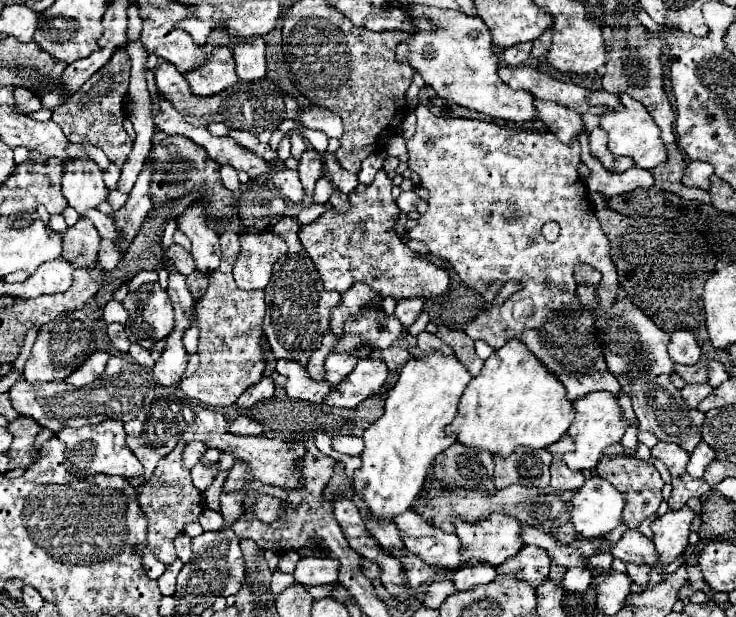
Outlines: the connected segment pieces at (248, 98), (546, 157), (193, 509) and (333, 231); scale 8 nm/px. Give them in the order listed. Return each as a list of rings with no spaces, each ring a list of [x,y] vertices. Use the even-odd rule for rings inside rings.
[[[162,62],[156,68],[156,86],[160,94],[164,94],[164,98],[168,98],[176,106],[176,110],[188,118],[190,124],[198,124],[198,126],[206,126],[210,122],[222,122],[230,130],[246,130],[258,136],[264,130],[276,130],[278,124],[284,120],[302,120],[304,126],[322,130],[328,138],[340,138],[344,132],[340,116],[332,114],[328,108],[300,106],[296,98],[286,92],[282,82],[278,82],[270,74],[266,74],[258,82],[238,82],[234,86],[228,86],[228,90],[222,90],[220,94],[202,98],[202,96],[194,96],[188,90],[188,82],[176,70],[176,66],[172,66],[170,62]]]
[[[418,104],[414,112],[418,116],[418,124],[414,136],[406,140],[410,156],[408,168],[418,174],[420,186],[428,190],[428,210],[418,216],[418,224],[408,230],[408,236],[424,242],[434,256],[448,260],[460,280],[482,294],[488,304],[486,310],[470,324],[464,324],[462,330],[472,340],[484,340],[494,350],[502,348],[510,338],[526,342],[530,352],[536,354],[536,358],[566,386],[570,402],[596,390],[606,390],[618,398],[620,384],[612,378],[612,374],[608,374],[600,342],[596,342],[596,330],[592,330],[596,314],[602,314],[604,308],[612,306],[616,300],[618,276],[612,262],[610,242],[600,228],[600,222],[590,206],[586,186],[576,172],[576,166],[580,164],[578,140],[572,138],[572,142],[564,144],[552,132],[518,130],[486,120],[434,116],[422,104]],[[546,222],[556,222],[560,226],[556,242],[548,242],[542,236],[542,226]],[[578,262],[586,262],[602,272],[602,282],[598,284],[600,306],[594,314],[580,310],[580,302],[576,302],[574,266]],[[508,280],[518,280],[524,288],[512,294],[506,302],[498,304],[496,296]]]
[[[178,444],[170,454],[162,456],[158,460],[152,476],[138,486],[138,504],[148,518],[146,546],[164,564],[176,560],[174,538],[184,532],[186,524],[198,522],[198,516],[204,510],[202,492],[192,486],[190,472],[182,468],[182,450],[184,450],[184,444]]]
[[[380,170],[370,186],[358,184],[350,192],[348,214],[328,210],[312,224],[300,228],[300,242],[312,258],[326,290],[344,292],[352,282],[364,282],[382,298],[394,296],[396,300],[412,294],[428,298],[446,292],[450,284],[448,272],[410,250],[394,232],[400,208],[390,192],[392,182],[386,172]]]

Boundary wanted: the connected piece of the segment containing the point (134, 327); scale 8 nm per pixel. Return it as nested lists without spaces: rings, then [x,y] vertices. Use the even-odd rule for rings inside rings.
[[[148,270],[138,272],[128,284],[128,296],[124,298],[122,304],[130,312],[130,320],[126,322],[126,334],[130,342],[140,344],[142,348],[150,348],[154,342],[164,340],[172,332],[174,310],[168,292],[164,292],[158,284],[158,272],[148,272]]]

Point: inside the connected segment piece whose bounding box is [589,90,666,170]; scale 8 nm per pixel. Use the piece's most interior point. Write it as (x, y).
(631, 132)

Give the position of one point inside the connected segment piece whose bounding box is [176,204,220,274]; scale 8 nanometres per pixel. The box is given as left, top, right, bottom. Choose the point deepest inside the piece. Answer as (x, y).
(205, 249)

